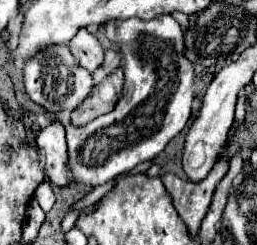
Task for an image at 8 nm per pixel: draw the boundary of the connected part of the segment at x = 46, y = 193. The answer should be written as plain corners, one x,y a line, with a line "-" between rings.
42,181
36,191
34,191
34,199
40,203
40,207
44,211
48,211
52,205
54,205
54,193
52,193
52,187
50,187
50,181

